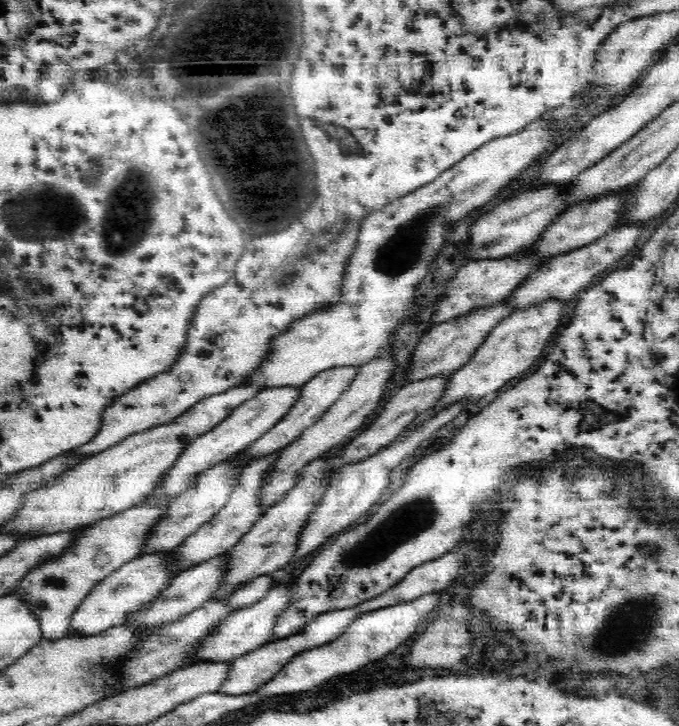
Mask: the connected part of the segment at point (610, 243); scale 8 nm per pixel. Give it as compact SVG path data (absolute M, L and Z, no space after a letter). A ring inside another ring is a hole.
M646 222L628 224L628 226L618 225L588 246L576 248L572 252L566 252L566 254L558 254L556 258L552 258L542 268L532 272L511 292L507 297L511 310L516 313L518 310L542 304L548 298L562 301L573 298L574 294L582 290L584 286L592 284L598 279L600 273L609 269L611 264L620 260L628 250L636 246L637 240L640 238L640 230L645 224Z

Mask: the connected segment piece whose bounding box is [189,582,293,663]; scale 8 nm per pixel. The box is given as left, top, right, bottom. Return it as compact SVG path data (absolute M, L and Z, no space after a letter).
M293 582L278 584L270 588L258 602L239 608L227 614L219 625L206 635L199 644L197 653L189 660L189 663L196 662L232 662L234 658L248 654L259 646L274 640L274 625L277 623L278 615L286 610L289 603L289 590Z

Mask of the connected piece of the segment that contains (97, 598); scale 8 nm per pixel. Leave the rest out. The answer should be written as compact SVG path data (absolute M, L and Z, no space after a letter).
M171 551L154 552L154 554L140 555L110 573L94 585L82 604L74 611L67 636L84 638L96 636L112 626L125 624L129 614L149 605L160 590L166 588L169 582L178 576L175 574L177 570L172 569L175 568L174 563Z

